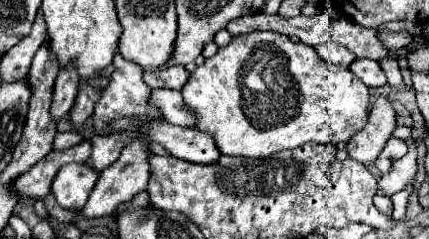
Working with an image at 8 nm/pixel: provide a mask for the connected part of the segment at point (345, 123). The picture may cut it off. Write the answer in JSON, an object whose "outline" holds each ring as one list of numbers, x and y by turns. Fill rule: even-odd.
{"outline":[[253,31,253,33,247,33,247,35,235,35,233,41,227,47,221,47,215,57,205,59,205,63,199,65,191,73,191,77,185,83,185,87,181,89,181,93,183,93,185,105,189,107,189,111,195,113,195,125,191,129,209,133,213,137,217,149,221,151,221,155,231,155,231,157,271,157,273,153,279,153,283,149,295,149,295,147,305,145,305,143,323,143,323,145,345,143,353,133,363,129,363,125,367,123,367,107,369,107,369,89,359,77,355,77,349,71,349,67,331,65,331,63,323,61,311,45,305,45,301,41,293,43,287,35,281,35,281,33,275,33,275,31]]}

